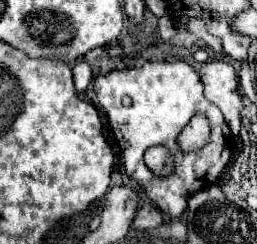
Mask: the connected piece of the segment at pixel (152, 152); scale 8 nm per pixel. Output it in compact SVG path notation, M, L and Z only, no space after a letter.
M153 145L145 151L145 163L157 177L169 177L173 173L173 159L173 153L165 145Z

